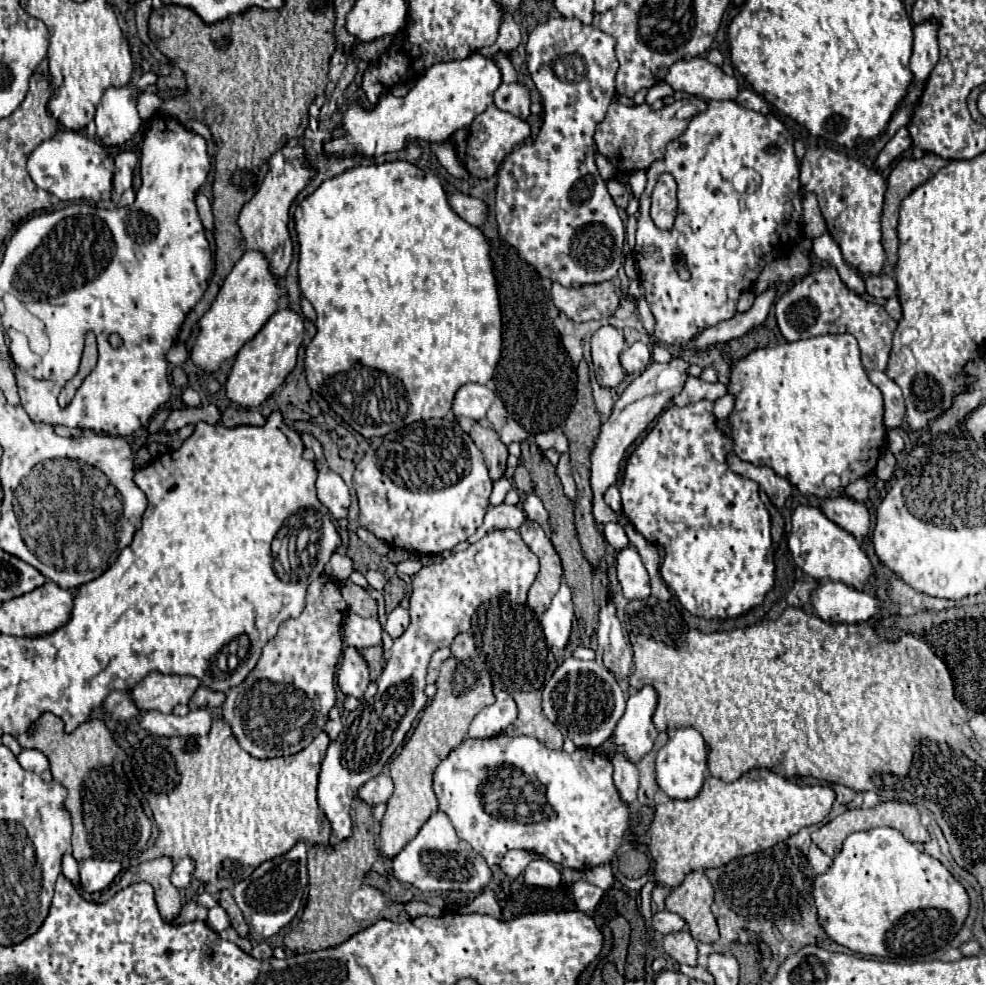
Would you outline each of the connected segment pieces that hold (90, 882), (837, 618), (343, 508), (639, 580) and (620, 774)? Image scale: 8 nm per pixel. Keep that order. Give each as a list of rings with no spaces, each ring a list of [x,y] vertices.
[[[91,857],[81,861],[79,869],[81,869],[83,891],[95,893],[95,891],[103,891],[115,879],[115,875],[121,871],[121,863]]]
[[[823,581],[811,595],[817,615],[825,623],[859,623],[883,609],[883,601],[845,583]]]
[[[329,469],[319,471],[317,497],[321,497],[323,505],[329,507],[329,511],[333,513],[335,519],[347,517],[347,511],[351,505],[351,495],[349,495],[345,481],[337,473],[333,473]]]
[[[625,547],[617,553],[617,579],[627,601],[649,597],[649,575],[635,547]]]
[[[615,753],[613,755],[613,781],[617,785],[617,791],[625,803],[633,803],[637,799],[637,785],[639,785],[639,771],[637,765],[625,755],[625,753]]]

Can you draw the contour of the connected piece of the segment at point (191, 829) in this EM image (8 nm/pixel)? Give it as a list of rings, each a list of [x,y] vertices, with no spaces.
[[[215,719],[209,735],[205,737],[147,735],[133,755],[133,765],[135,771],[143,773],[145,777],[143,793],[151,805],[155,823],[159,827],[159,837],[147,853],[143,851],[139,857],[131,860],[131,864],[140,864],[163,855],[171,857],[173,861],[191,857],[195,861],[195,877],[203,883],[203,887],[221,891],[233,889],[263,861],[285,855],[299,841],[307,845],[329,845],[333,835],[331,825],[317,805],[317,775],[327,747],[329,737],[319,733],[309,747],[295,755],[255,759],[241,749],[231,727],[223,719]]]

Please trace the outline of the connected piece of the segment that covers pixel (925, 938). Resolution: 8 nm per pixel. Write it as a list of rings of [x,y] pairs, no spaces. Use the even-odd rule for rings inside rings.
[[[889,827],[851,833],[843,841],[843,849],[833,859],[831,869],[817,875],[813,897],[819,911],[819,921],[833,941],[855,953],[901,961],[931,955],[947,947],[949,941],[961,931],[969,913],[969,895],[965,887],[949,873],[949,869],[935,857],[917,851],[911,841],[907,841],[897,829]]]

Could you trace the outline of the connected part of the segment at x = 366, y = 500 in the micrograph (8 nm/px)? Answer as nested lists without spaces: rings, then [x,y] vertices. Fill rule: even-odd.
[[[449,419],[417,421],[395,433],[373,437],[365,457],[357,463],[353,483],[361,509],[361,527],[391,547],[415,551],[419,555],[453,549],[457,543],[471,537],[483,523],[493,487],[481,451],[473,445],[471,437]]]

